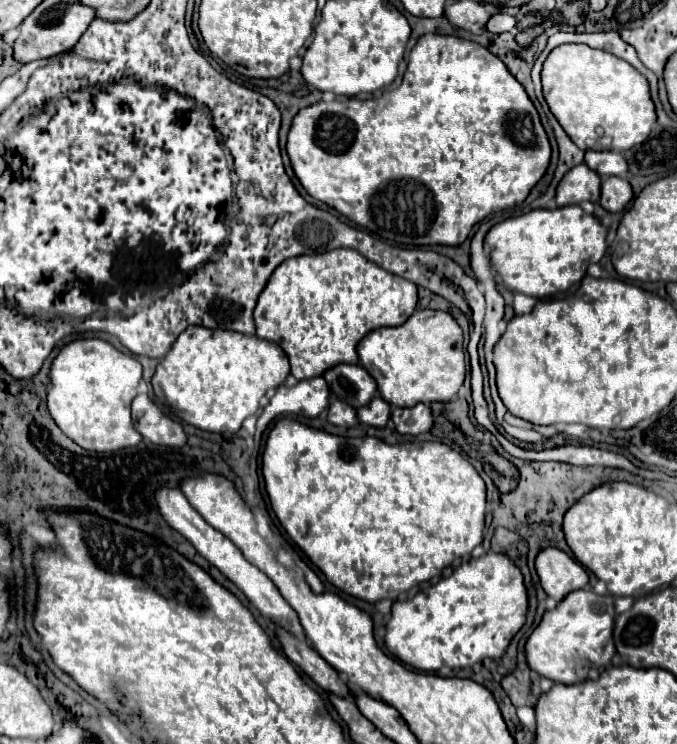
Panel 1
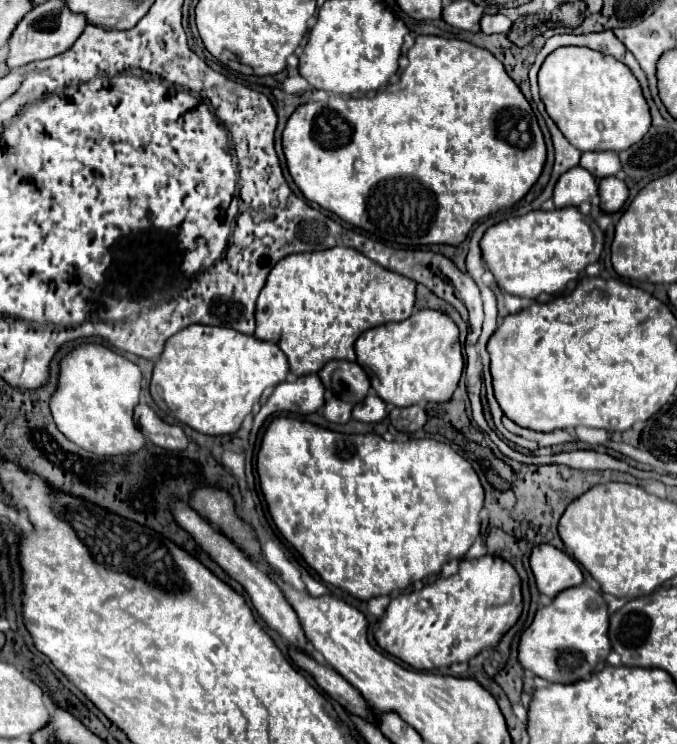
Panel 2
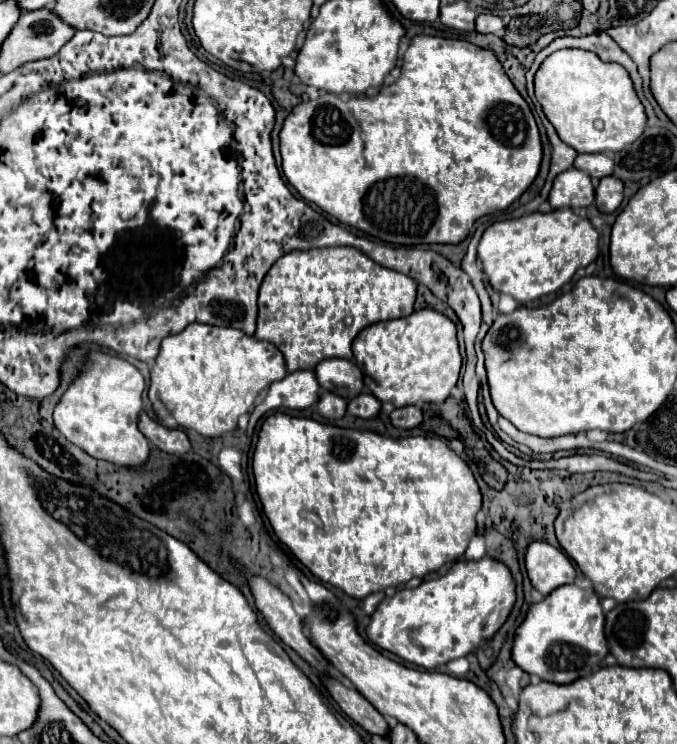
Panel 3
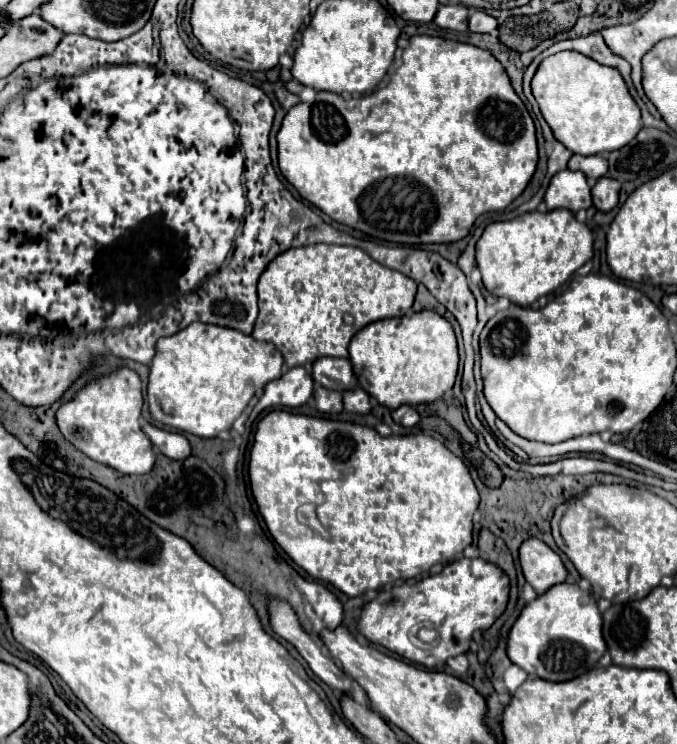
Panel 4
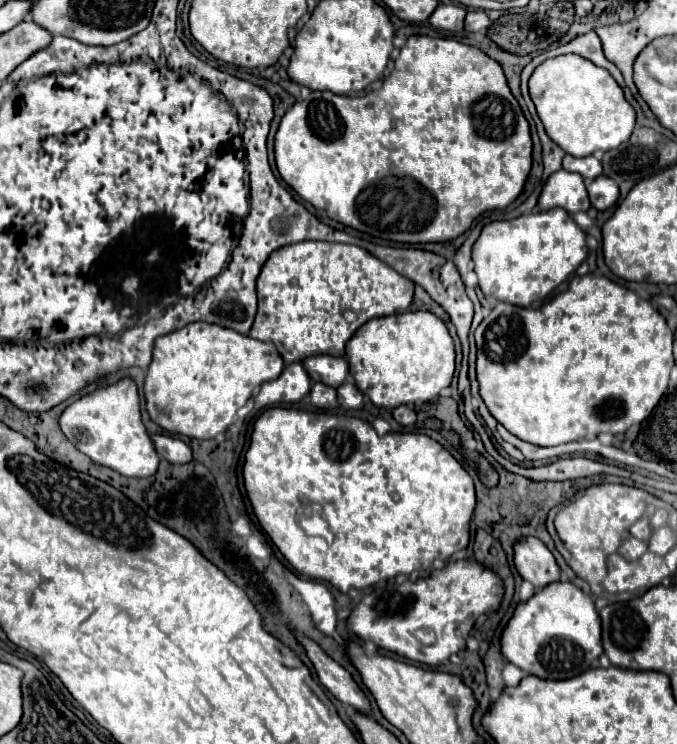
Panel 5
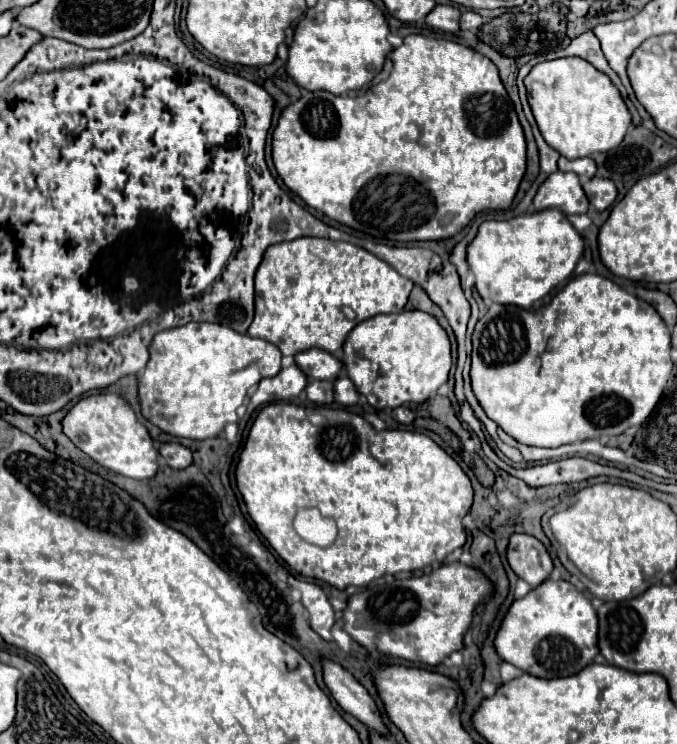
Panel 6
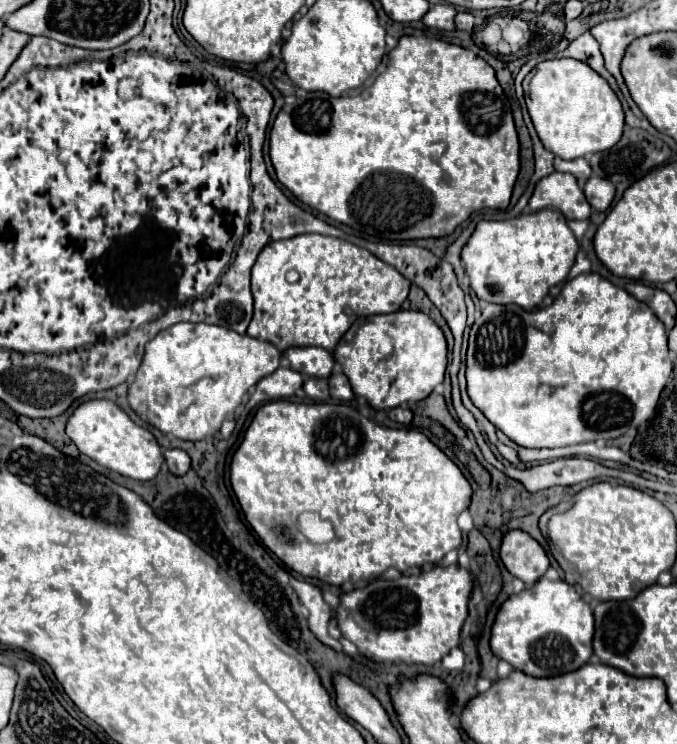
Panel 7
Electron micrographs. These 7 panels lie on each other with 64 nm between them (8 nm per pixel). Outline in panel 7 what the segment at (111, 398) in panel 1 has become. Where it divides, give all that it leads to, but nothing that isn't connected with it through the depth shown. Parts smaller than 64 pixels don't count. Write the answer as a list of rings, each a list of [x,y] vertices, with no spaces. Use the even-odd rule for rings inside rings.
[[[88,400],[80,404],[66,424],[66,434],[78,446],[78,450],[100,466],[110,468],[132,480],[152,480],[160,472],[164,462],[162,448],[156,438],[146,430],[134,424],[114,402],[110,400]]]

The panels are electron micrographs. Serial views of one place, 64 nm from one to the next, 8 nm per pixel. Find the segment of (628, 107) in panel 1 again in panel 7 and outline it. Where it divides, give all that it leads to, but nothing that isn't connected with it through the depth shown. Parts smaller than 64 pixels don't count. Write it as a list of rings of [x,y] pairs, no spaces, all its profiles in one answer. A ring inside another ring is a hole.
[[[572,58],[540,62],[526,76],[524,92],[526,108],[540,142],[562,160],[608,150],[622,136],[624,112],[618,96],[608,82],[584,62]]]

